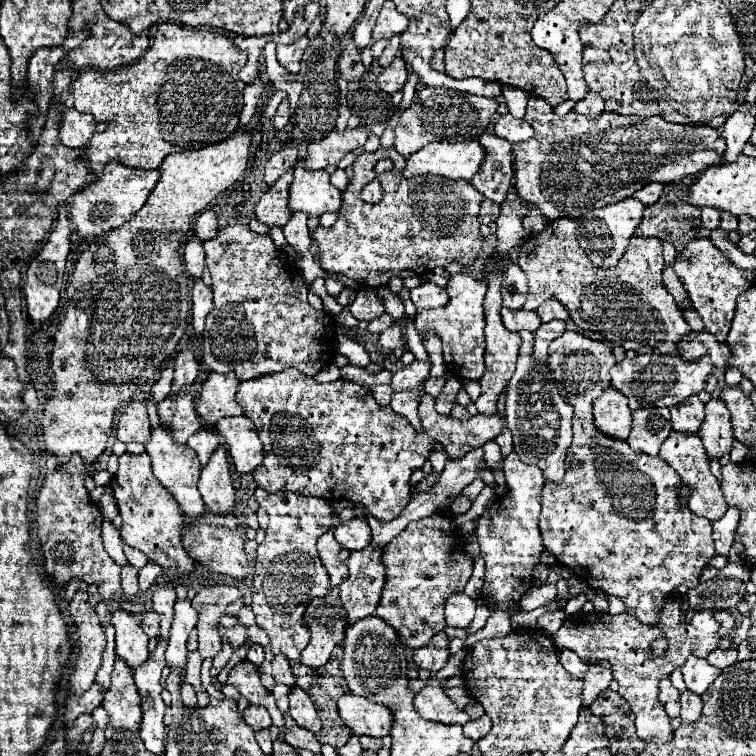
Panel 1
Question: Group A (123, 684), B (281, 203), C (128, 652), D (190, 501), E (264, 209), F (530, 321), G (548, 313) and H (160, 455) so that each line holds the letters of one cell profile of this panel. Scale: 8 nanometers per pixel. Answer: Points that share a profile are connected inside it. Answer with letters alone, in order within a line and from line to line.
A
B E
C
D H
F
G

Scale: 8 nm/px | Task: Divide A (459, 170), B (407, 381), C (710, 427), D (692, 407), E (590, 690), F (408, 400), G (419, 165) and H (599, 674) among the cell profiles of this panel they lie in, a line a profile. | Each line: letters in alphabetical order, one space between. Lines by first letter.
A G
B
C
D
E H
F

